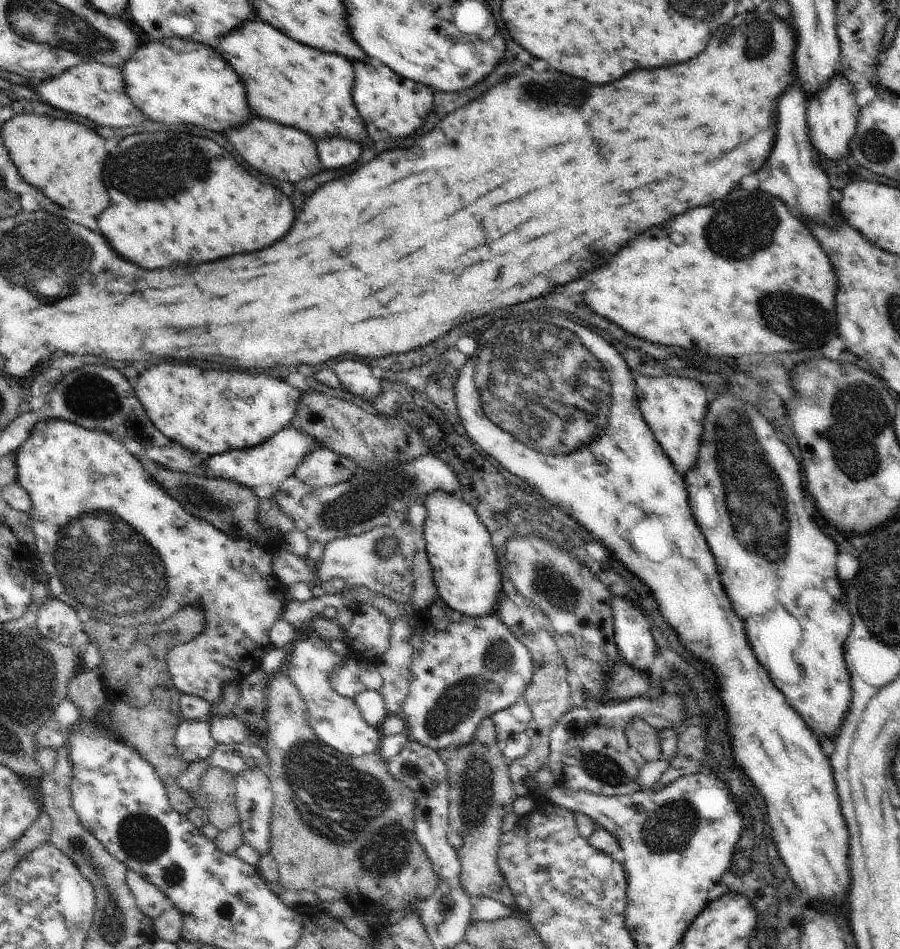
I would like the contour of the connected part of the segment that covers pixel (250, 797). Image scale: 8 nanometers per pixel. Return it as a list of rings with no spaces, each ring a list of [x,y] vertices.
[[[257,767],[243,771],[235,780],[235,807],[238,811],[239,823],[243,830],[244,842],[258,851],[259,856],[269,853],[271,841],[271,810],[273,807],[273,790],[266,771]]]

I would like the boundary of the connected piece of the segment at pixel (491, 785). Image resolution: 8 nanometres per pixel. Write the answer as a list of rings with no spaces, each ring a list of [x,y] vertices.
[[[491,717],[482,720],[474,731],[472,740],[456,750],[445,748],[436,752],[447,766],[450,792],[458,798],[452,800],[452,810],[460,816],[450,816],[448,812],[448,824],[452,826],[450,830],[460,833],[465,842],[458,850],[462,865],[461,883],[474,899],[490,897],[516,908],[515,898],[499,869],[497,852],[504,833],[503,818],[513,812],[517,794],[509,777],[509,762],[504,758],[501,744],[497,740],[494,721]]]

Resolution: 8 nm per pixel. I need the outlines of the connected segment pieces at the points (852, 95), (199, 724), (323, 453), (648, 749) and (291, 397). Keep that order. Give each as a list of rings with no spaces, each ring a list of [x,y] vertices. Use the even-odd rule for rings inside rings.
[[[838,71],[829,82],[828,88],[810,98],[807,106],[808,136],[813,148],[824,154],[828,160],[840,160],[851,154],[850,141],[856,132],[856,127],[861,113],[861,107],[856,104],[856,92],[846,80],[846,77]]]
[[[183,720],[175,734],[175,745],[179,755],[189,763],[206,758],[217,745],[211,733],[211,722]]]
[[[321,446],[303,460],[294,475],[307,485],[333,487],[348,482],[357,470],[357,464],[352,459]]]
[[[630,719],[627,728],[624,728],[629,746],[633,746],[648,762],[661,758],[661,748],[657,739],[657,730],[645,720]]]
[[[168,362],[142,372],[135,391],[148,418],[168,440],[205,457],[254,448],[272,438],[282,428],[290,426],[296,414],[299,398],[304,394],[292,388],[290,384],[274,380],[270,376],[200,370],[196,366],[174,366]]]

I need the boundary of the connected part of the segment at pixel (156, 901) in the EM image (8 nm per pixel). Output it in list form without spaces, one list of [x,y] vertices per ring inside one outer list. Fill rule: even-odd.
[[[127,869],[125,881],[134,895],[136,906],[152,920],[173,907],[171,900],[163,892],[137,872]]]

